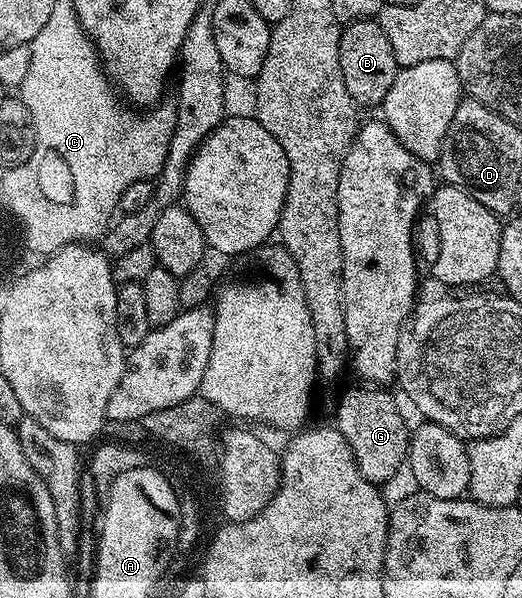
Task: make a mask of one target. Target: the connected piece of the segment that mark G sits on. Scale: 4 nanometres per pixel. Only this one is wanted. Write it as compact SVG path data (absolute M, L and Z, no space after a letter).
M359 386L363 388L347 388L339 405L335 408L334 427L345 438L349 450L355 459L357 470L376 486L383 486L399 471L404 471L407 462L407 448L411 444L411 432L390 396L390 391L379 386Z

